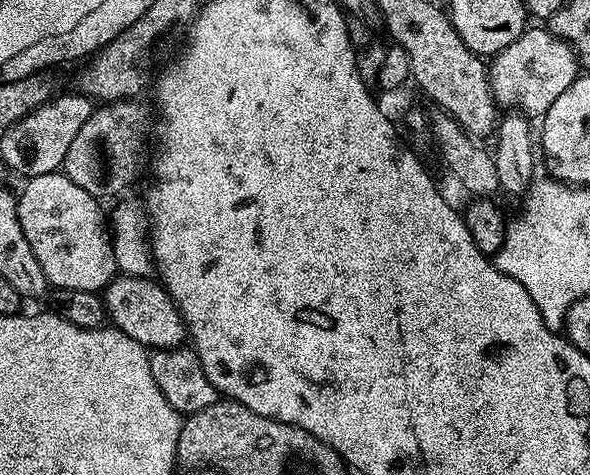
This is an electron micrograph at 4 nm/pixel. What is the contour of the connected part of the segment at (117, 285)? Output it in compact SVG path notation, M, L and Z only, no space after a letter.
M117 275L105 286L103 300L108 320L119 331L131 335L131 339L135 339L140 345L154 350L162 347L177 347L186 340L185 321L177 309L177 302L171 299L171 295L160 280L152 276Z

